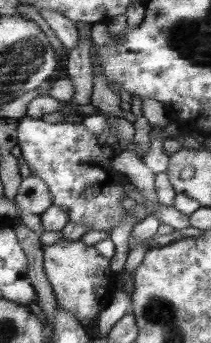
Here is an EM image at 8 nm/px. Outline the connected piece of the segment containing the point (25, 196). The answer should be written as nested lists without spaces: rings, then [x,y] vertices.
[[[35,175],[24,178],[19,192],[16,194],[16,207],[41,216],[52,204],[53,197],[48,184]]]

